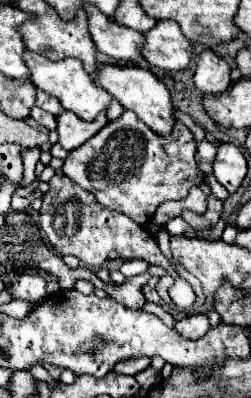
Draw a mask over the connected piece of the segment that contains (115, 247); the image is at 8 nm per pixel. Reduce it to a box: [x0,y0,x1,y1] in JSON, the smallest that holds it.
[40,175,196,310]

